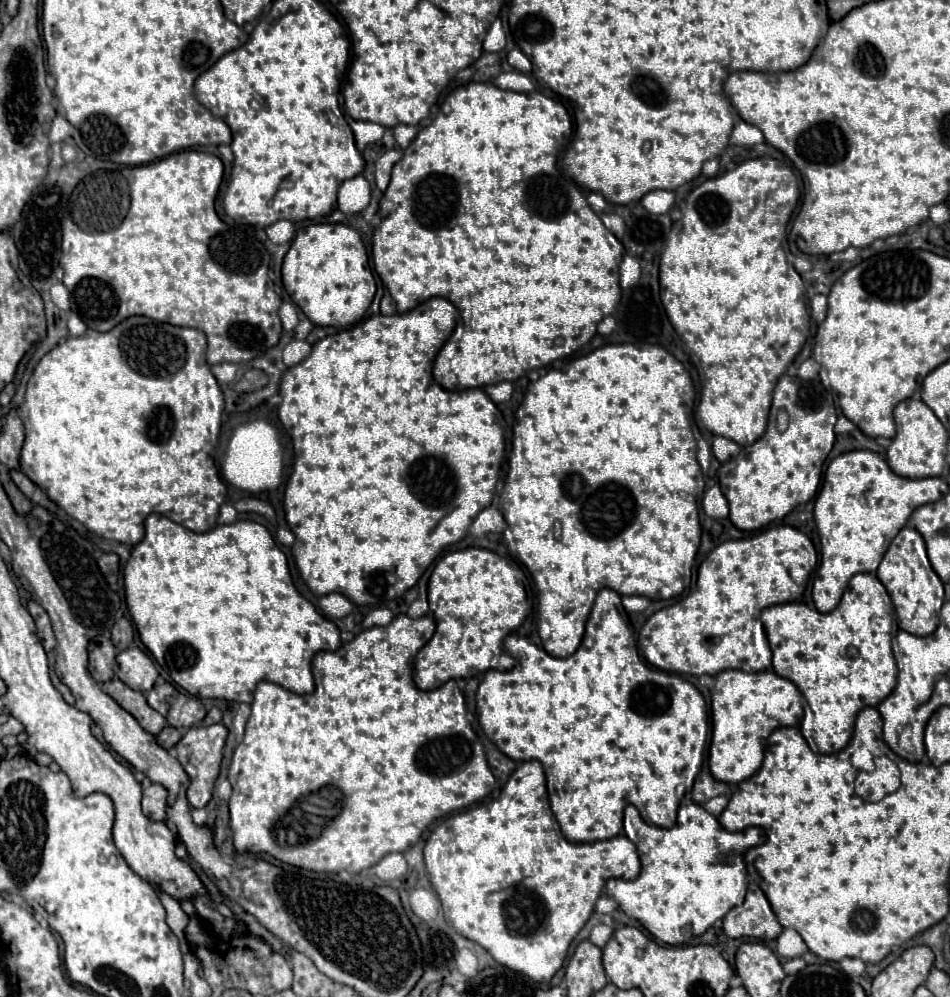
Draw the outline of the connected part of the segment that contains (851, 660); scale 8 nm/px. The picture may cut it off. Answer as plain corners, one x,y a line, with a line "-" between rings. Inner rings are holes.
876,573
854,575
838,607
830,613
820,613
804,603
772,605
762,611
760,621
764,623
764,631
774,653
774,671
796,683
796,687
802,691
805,703
800,731
802,735
803,731
811,731
819,753
842,751
852,737
858,711
864,707
878,707
896,687
898,669
892,655
894,611
890,595
878,581

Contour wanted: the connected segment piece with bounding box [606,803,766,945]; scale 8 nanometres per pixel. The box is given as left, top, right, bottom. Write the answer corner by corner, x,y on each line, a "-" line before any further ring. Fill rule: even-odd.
696,803
682,805
678,809
678,821
670,829
644,823
638,809
628,805
624,810
624,833
638,849
642,871
634,881
610,879
606,893
616,899
628,917
638,919
654,939
668,945
682,945
690,937
700,937
714,921
744,901
744,855
750,847
766,839
760,827
748,827
736,833
726,831
714,815
-
716,865
728,865
730,869
718,869

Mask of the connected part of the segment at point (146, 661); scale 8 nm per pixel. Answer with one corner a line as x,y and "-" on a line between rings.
130,647
116,657
116,675
134,691
150,691
158,677
152,659
138,647

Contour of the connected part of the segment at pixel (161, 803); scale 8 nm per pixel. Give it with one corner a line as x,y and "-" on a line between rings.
152,783
148,789
144,789
142,797
142,811
152,821
164,821
166,819
166,797
168,791
162,785

